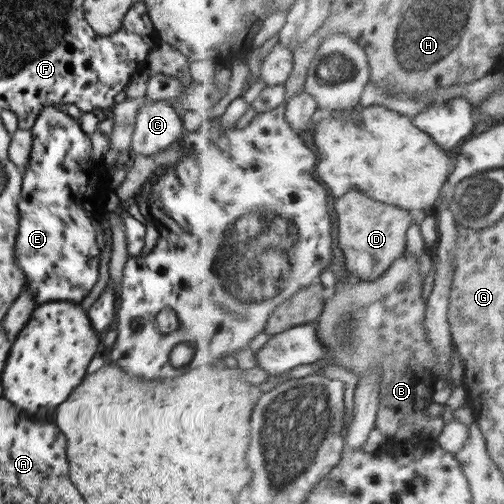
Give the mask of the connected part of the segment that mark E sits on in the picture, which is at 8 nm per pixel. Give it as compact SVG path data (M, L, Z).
M43 106L29 129L32 137L31 155L22 173L21 192L17 201L18 227L15 266L25 278L25 286L35 304L55 300L80 303L95 286L99 276L99 256L105 244L105 232L99 215L107 211L105 200L111 188L109 169L103 160L91 156L91 142L81 129L79 120L64 114L56 106Z

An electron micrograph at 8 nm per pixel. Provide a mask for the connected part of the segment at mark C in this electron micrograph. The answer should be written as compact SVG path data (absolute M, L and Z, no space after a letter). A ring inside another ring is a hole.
M139 101L133 118L134 128L129 152L149 156L177 141L181 134L190 132L192 123L186 123L167 101Z

